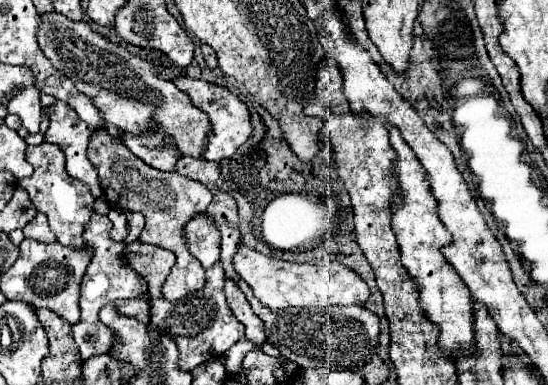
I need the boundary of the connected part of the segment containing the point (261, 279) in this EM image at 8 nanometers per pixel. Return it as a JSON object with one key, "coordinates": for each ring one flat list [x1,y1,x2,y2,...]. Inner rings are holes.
{"coordinates":[[238,245,232,265,234,271,252,287,258,301,270,309,286,309,286,307,326,309,336,305,364,305,370,297,370,289,362,281,362,277,338,261,328,265,300,265,266,257,258,251,252,251,246,245]]}

